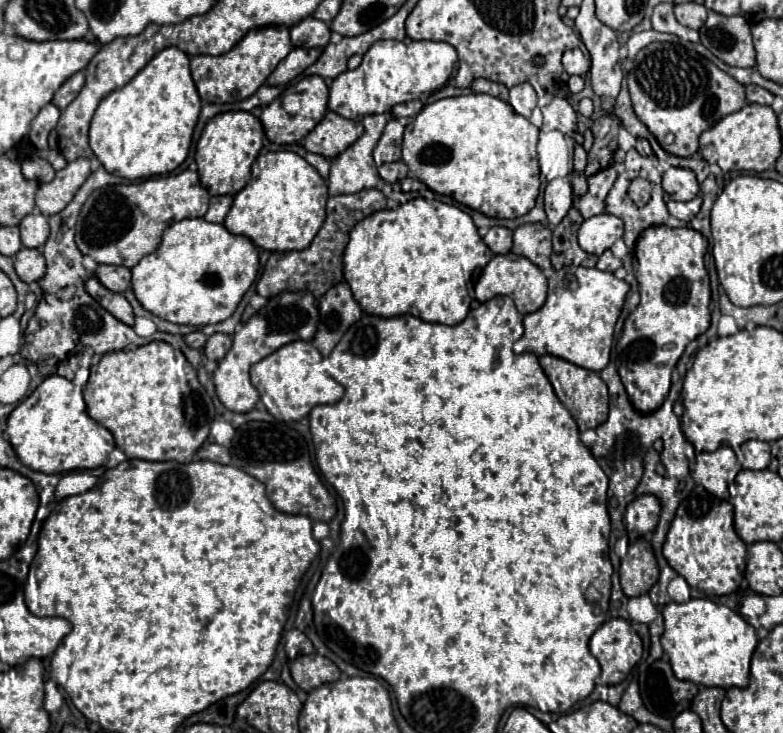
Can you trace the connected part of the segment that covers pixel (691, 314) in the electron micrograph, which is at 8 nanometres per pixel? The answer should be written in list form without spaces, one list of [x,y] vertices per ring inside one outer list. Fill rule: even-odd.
[[[653,226],[651,230],[645,230],[641,234],[635,246],[635,260],[637,260],[635,276],[639,282],[641,302],[627,316],[623,326],[623,336],[619,338],[615,350],[617,350],[617,370],[627,390],[627,396],[633,408],[641,414],[651,414],[663,404],[663,400],[669,394],[673,368],[681,358],[685,346],[710,326],[711,290],[709,276],[705,270],[705,260],[703,260],[705,252],[707,252],[707,240],[697,230],[687,226],[683,228]]]

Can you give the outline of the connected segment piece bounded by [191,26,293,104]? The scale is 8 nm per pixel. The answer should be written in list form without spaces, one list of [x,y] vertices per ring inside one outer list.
[[[265,26],[255,28],[245,34],[229,52],[219,56],[193,56],[191,58],[191,76],[195,80],[197,92],[203,100],[213,104],[241,102],[257,92],[257,88],[267,80],[275,66],[291,52],[293,44],[289,40],[287,26]]]

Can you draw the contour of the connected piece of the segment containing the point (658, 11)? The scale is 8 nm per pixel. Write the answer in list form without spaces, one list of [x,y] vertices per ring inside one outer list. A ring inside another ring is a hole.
[[[661,2],[653,8],[653,14],[651,14],[651,22],[653,22],[653,28],[659,30],[659,32],[669,32],[669,34],[675,34],[683,40],[689,38],[689,28],[685,26],[679,26],[675,14],[673,14],[673,4],[667,4],[667,2]]]

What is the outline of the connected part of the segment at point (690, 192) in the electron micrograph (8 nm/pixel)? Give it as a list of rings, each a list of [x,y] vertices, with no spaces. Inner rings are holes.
[[[671,166],[663,174],[663,190],[671,196],[671,200],[685,202],[685,200],[693,200],[699,194],[699,184],[691,170]]]

